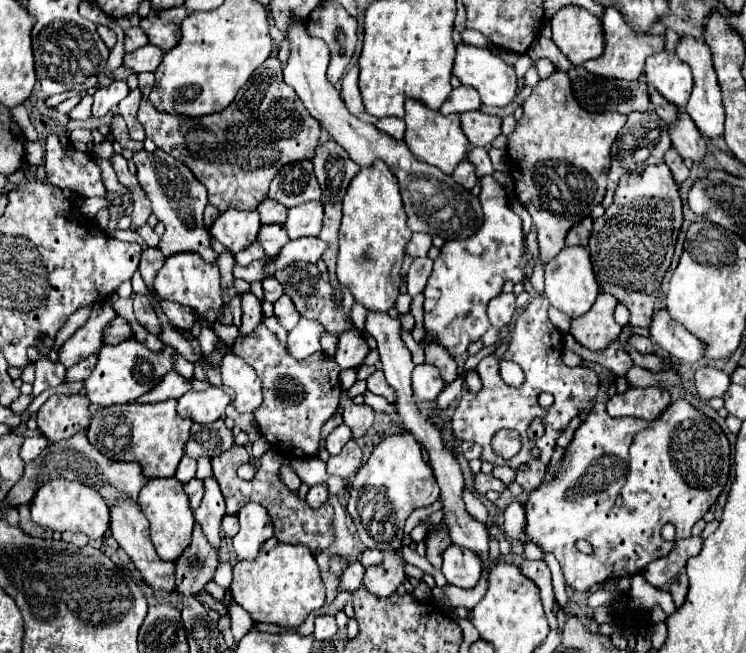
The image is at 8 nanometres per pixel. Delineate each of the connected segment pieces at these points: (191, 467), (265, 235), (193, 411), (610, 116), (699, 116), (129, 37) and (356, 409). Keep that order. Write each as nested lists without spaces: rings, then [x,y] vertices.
[[[183,455],[181,463],[179,463],[177,471],[175,471],[175,479],[179,479],[181,483],[185,483],[185,481],[189,481],[189,479],[195,477],[195,471],[197,471],[197,461],[191,459],[189,455]]]
[[[279,223],[277,225],[263,225],[257,241],[263,245],[267,257],[277,257],[281,247],[289,241],[289,235],[287,235],[285,227],[279,225]]]
[[[209,387],[207,391],[187,391],[183,397],[179,397],[177,413],[195,423],[211,423],[223,415],[229,403],[231,397],[217,387]]]
[[[555,71],[549,79],[539,81],[533,93],[523,103],[523,117],[517,121],[515,131],[509,135],[507,153],[511,157],[511,175],[515,179],[515,195],[527,207],[533,223],[537,227],[539,253],[543,263],[553,259],[557,251],[563,249],[563,239],[569,227],[577,225],[591,213],[591,207],[601,203],[607,187],[607,173],[611,165],[611,145],[625,125],[627,117],[613,113],[587,113],[573,99],[571,83],[565,71]]]
[[[683,37],[679,41],[679,45],[677,45],[677,55],[679,55],[681,61],[685,61],[691,67],[693,79],[695,79],[693,93],[691,93],[691,99],[689,99],[685,111],[691,115],[691,119],[695,121],[695,125],[701,131],[703,137],[707,137],[707,139],[721,137],[723,135],[723,123],[725,123],[723,97],[721,97],[721,89],[719,89],[719,83],[717,83],[717,75],[715,75],[713,63],[711,63],[709,45],[707,43],[699,43],[697,39],[691,39],[691,37]]]
[[[131,27],[125,31],[125,53],[131,53],[147,43],[147,35],[141,31],[141,27]]]
[[[351,403],[349,407],[343,409],[343,423],[351,427],[353,439],[363,437],[371,429],[373,413],[375,411],[369,405],[355,405],[355,403]]]

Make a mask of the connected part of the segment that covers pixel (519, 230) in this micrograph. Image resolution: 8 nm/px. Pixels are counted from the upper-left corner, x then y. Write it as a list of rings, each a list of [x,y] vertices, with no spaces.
[[[485,175],[479,179],[481,183],[481,207],[483,207],[483,225],[479,227],[477,233],[473,233],[469,239],[463,241],[447,241],[441,247],[439,257],[435,259],[433,273],[425,285],[425,329],[429,331],[431,341],[441,343],[451,355],[461,355],[467,351],[469,343],[479,341],[483,333],[489,329],[489,319],[487,319],[487,303],[497,297],[503,289],[505,281],[515,281],[521,283],[525,277],[524,268],[527,267],[527,257],[523,253],[523,221],[519,215],[515,215],[507,203],[507,193],[505,189],[491,177]]]

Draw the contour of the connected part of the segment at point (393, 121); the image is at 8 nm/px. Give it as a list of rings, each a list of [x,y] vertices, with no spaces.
[[[385,117],[385,119],[379,119],[377,127],[379,127],[379,131],[385,131],[385,133],[393,135],[393,139],[403,139],[405,121],[399,119],[399,117]]]

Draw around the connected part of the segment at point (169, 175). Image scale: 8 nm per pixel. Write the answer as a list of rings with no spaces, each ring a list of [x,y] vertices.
[[[157,149],[155,153],[137,151],[133,155],[133,161],[137,165],[137,179],[151,201],[153,215],[165,223],[165,233],[159,241],[161,253],[169,257],[181,251],[195,251],[201,255],[201,259],[205,259],[205,263],[217,263],[217,253],[211,247],[211,235],[203,225],[199,225],[199,221],[203,221],[203,209],[207,205],[207,189],[181,161],[161,149]]]

